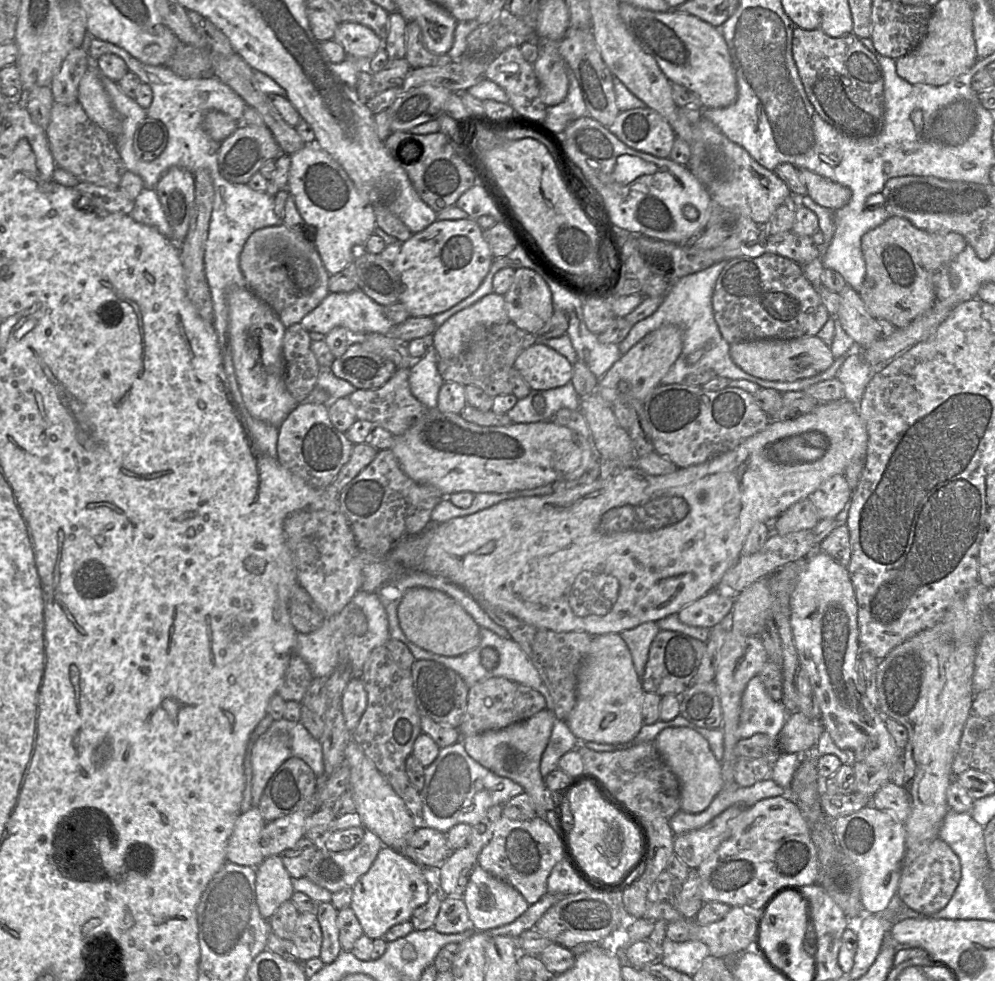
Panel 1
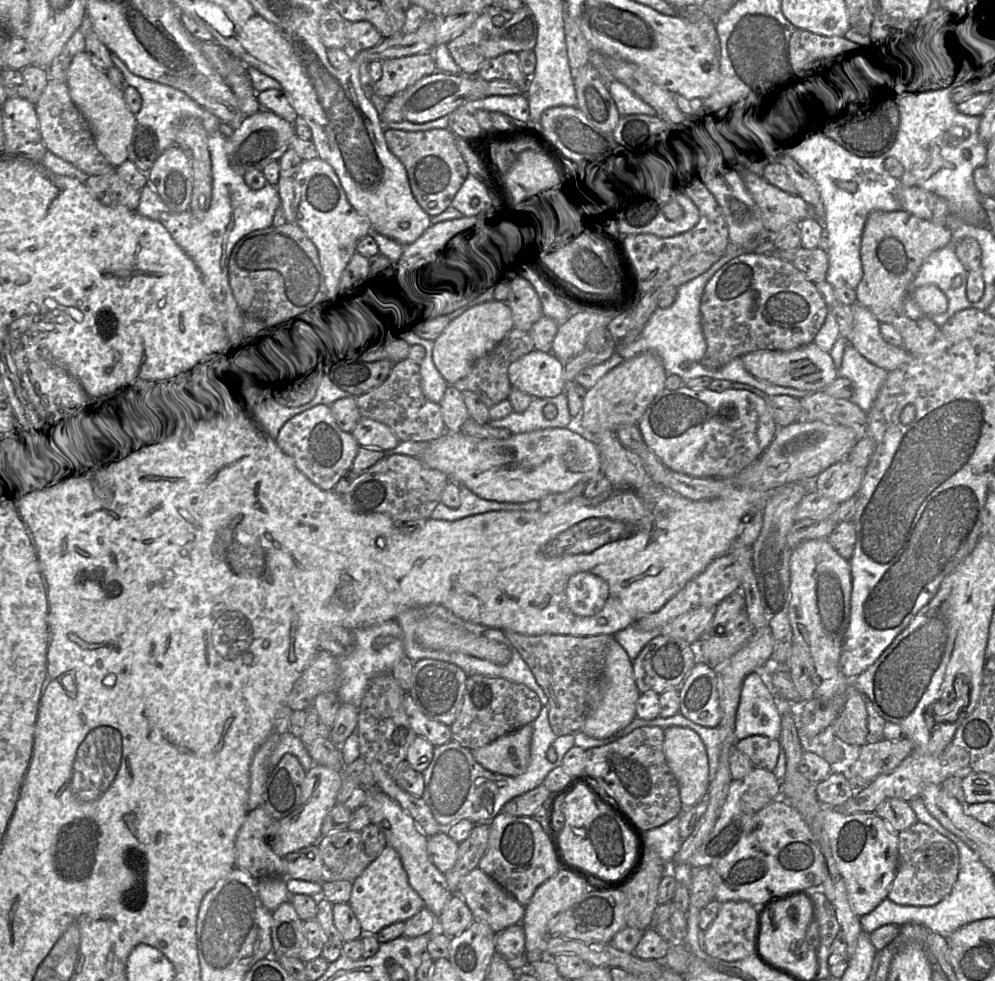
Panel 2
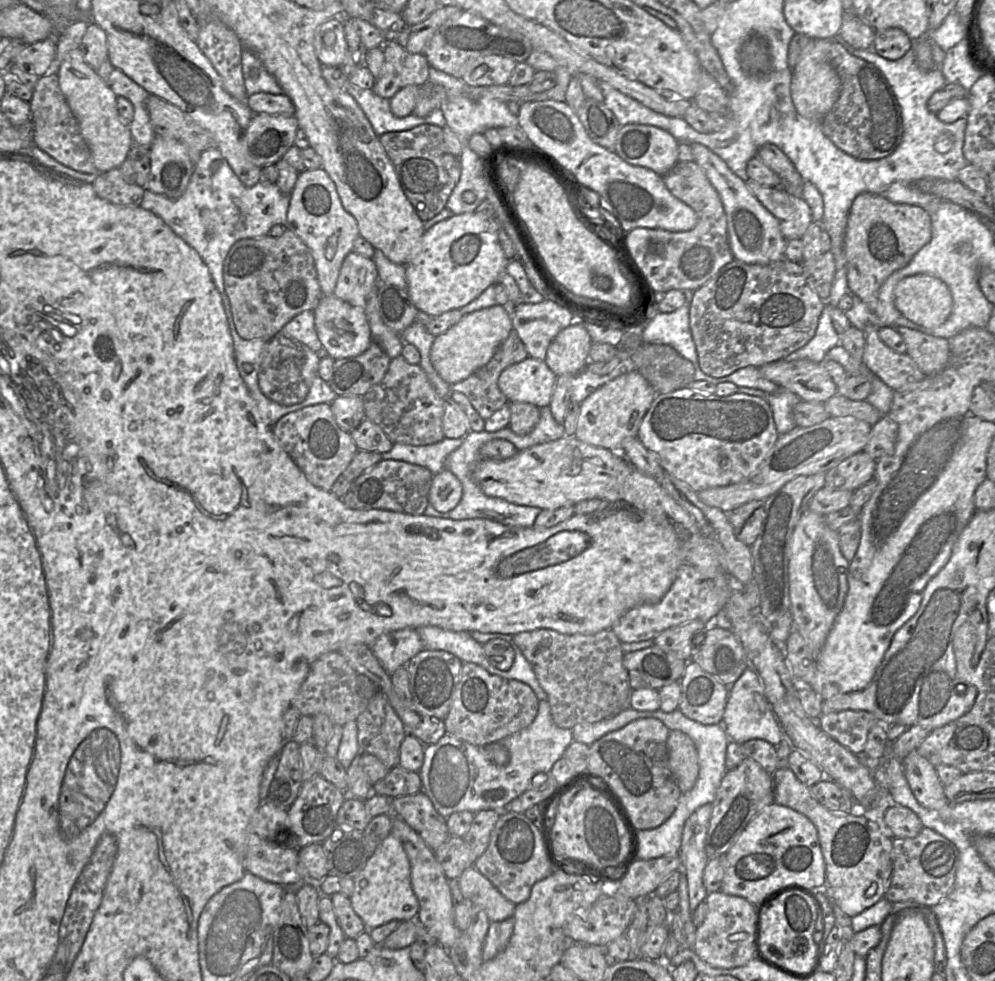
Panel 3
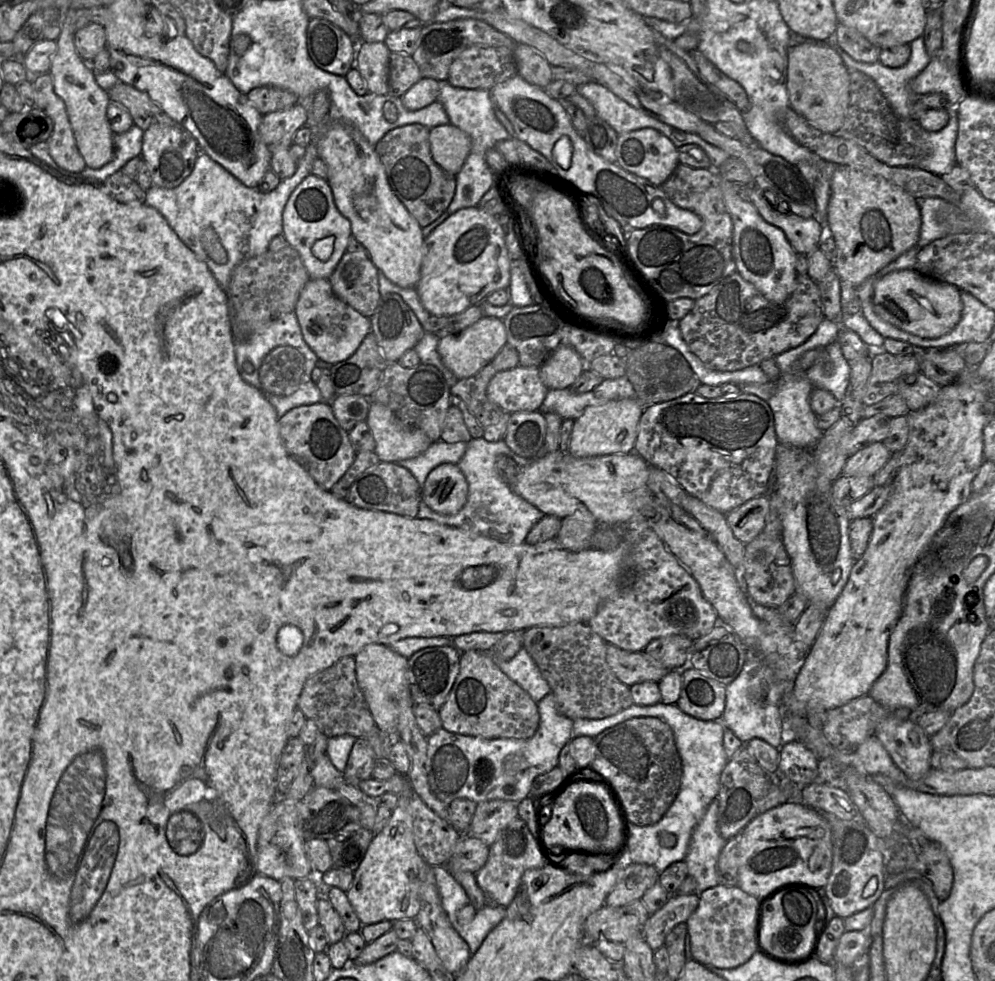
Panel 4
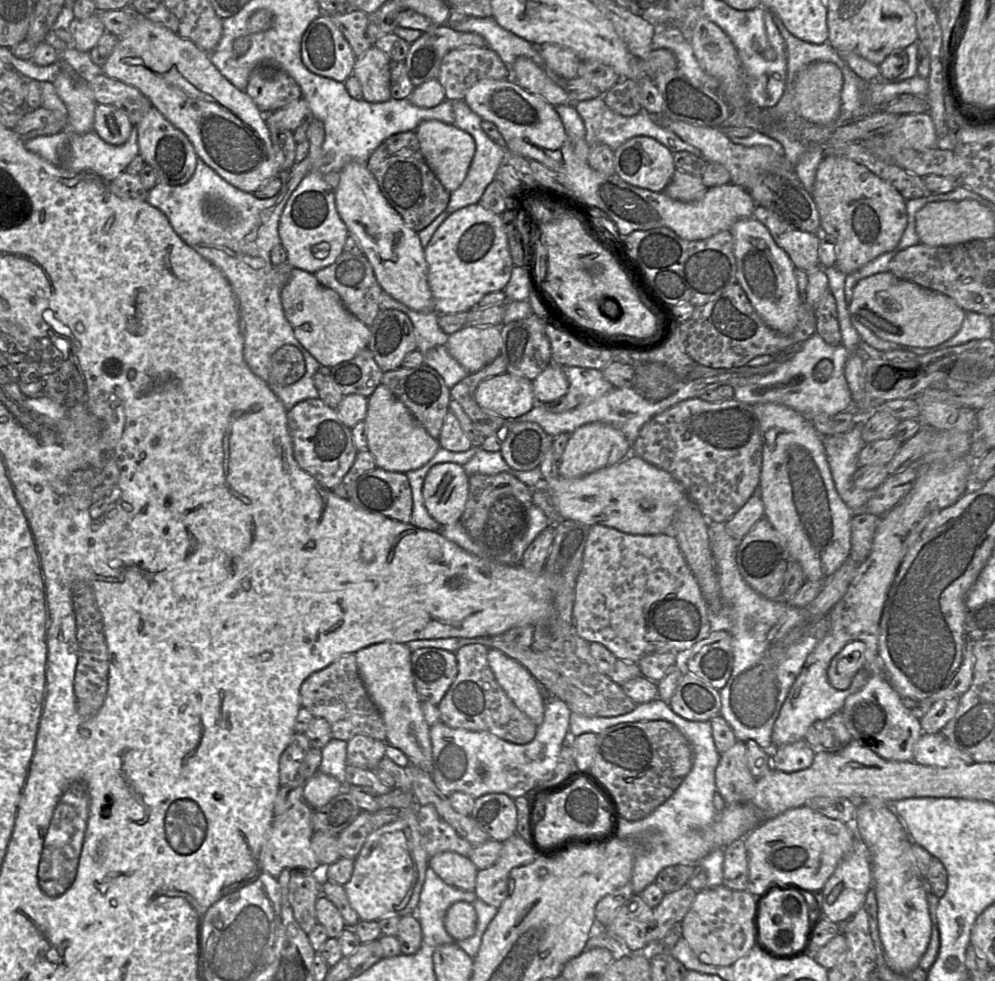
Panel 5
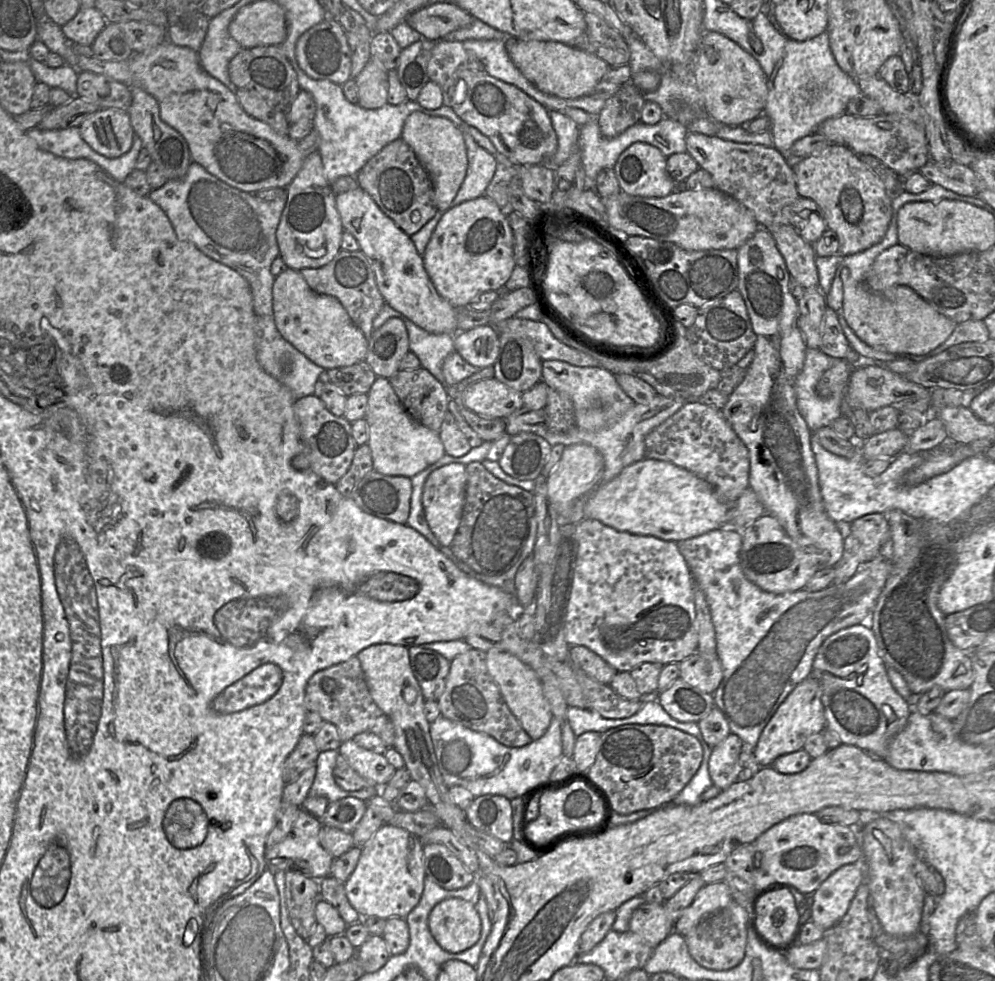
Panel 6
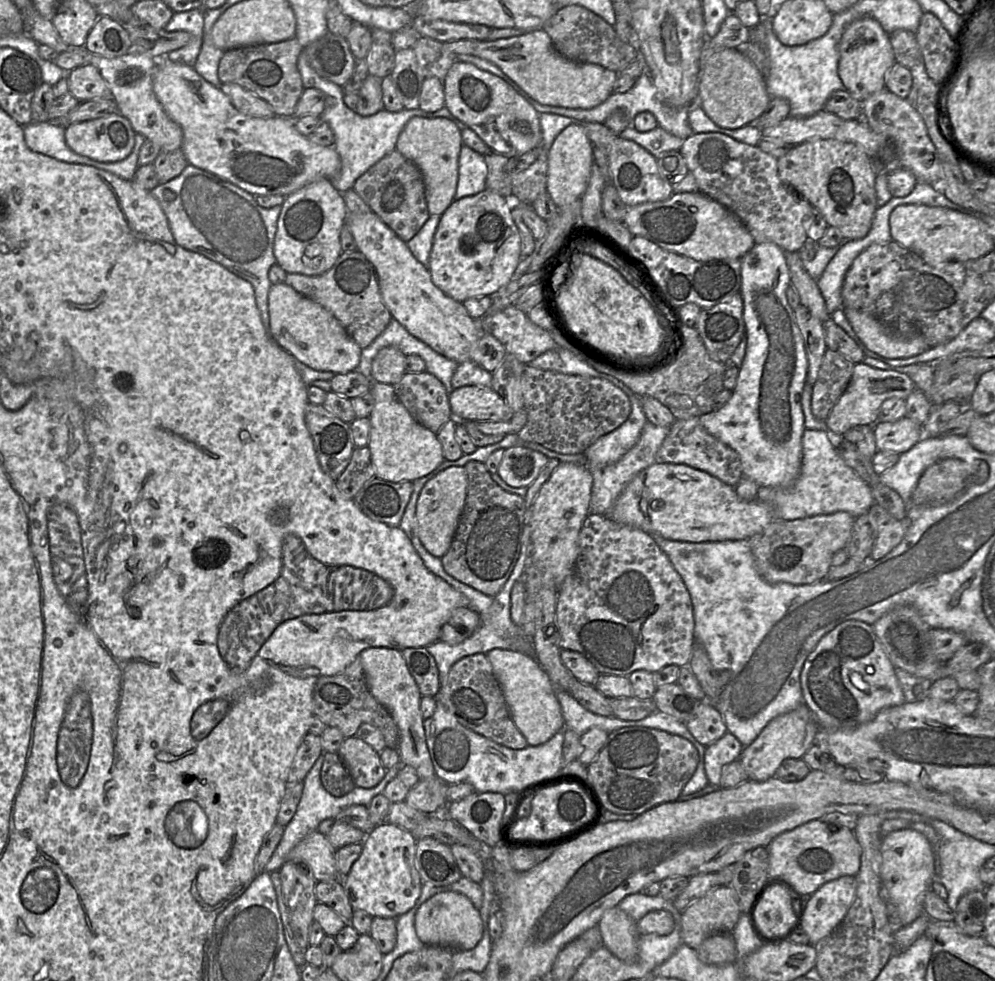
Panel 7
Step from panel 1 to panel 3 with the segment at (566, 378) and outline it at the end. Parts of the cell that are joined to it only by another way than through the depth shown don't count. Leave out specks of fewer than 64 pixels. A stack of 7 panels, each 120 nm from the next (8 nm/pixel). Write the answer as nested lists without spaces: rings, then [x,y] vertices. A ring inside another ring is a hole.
[[[527,357],[505,368],[498,387],[511,402],[526,402],[537,407],[549,406],[557,376],[544,360]]]

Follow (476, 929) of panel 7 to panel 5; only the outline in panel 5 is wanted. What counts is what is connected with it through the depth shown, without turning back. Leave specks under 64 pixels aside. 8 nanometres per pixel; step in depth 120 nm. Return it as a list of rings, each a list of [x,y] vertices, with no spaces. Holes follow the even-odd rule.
[[[464,901],[452,904],[445,914],[444,927],[455,941],[472,937],[477,927],[477,914],[474,906]]]

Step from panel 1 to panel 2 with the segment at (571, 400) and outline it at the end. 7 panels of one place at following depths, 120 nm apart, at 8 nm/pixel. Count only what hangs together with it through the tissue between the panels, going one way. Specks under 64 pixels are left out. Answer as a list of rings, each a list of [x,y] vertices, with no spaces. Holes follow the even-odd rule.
[[[565,392],[551,398],[533,397],[529,407],[522,413],[511,412],[488,424],[496,428],[506,428],[512,434],[526,433],[545,428],[566,428],[573,420],[569,413]]]

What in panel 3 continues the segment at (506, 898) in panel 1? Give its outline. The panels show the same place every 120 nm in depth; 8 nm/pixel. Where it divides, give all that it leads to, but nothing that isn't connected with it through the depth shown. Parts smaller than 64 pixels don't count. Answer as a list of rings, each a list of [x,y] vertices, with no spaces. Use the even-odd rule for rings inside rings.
[[[475,866],[462,873],[458,885],[465,902],[482,907],[490,922],[503,921],[514,915],[516,905],[507,900]]]

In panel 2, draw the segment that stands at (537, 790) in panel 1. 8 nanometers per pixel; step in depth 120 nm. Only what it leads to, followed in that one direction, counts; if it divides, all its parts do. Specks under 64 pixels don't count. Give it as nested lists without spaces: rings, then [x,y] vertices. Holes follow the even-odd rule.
[[[532,724],[501,736],[486,746],[472,750],[472,755],[486,770],[507,775],[523,774],[530,762]]]

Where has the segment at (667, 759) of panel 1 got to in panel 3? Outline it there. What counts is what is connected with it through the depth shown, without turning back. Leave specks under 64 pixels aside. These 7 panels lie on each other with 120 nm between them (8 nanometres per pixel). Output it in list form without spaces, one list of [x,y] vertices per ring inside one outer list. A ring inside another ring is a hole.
[[[670,730],[667,739],[670,769],[682,793],[695,785],[699,774],[698,754],[692,739],[679,730]]]

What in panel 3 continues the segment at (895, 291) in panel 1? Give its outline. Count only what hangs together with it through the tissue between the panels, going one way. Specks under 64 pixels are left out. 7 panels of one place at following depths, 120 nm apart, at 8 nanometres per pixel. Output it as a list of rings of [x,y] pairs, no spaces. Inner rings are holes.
[[[867,192],[857,195],[844,235],[849,293],[859,297],[874,313],[882,284],[893,272],[905,267],[931,237],[931,216],[922,207],[893,203]],[[897,327],[896,331],[906,343],[907,355],[926,376],[941,372],[950,357],[949,341],[907,327]]]

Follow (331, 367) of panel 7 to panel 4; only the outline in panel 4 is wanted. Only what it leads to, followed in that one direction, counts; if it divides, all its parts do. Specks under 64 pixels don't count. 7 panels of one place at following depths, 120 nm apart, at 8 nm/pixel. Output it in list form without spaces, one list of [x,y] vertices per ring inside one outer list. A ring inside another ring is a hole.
[[[312,279],[305,284],[294,310],[305,342],[320,360],[335,364],[357,350],[371,331],[371,317],[366,317],[340,299],[326,279]]]

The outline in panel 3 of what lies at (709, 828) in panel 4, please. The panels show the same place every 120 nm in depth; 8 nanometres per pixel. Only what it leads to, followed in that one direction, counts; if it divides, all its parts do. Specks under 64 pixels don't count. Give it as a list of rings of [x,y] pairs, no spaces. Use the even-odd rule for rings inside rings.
[[[713,802],[701,806],[689,816],[683,829],[679,857],[682,873],[687,879],[691,912],[708,894],[703,884],[703,872],[709,861],[705,851],[705,840],[712,811]]]

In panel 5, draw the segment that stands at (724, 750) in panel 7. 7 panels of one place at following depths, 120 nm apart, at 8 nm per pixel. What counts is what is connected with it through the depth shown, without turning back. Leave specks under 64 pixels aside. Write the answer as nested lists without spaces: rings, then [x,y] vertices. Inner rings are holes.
[[[744,742],[736,743],[720,755],[715,770],[717,791],[726,805],[751,803],[757,779],[747,765],[747,750]]]

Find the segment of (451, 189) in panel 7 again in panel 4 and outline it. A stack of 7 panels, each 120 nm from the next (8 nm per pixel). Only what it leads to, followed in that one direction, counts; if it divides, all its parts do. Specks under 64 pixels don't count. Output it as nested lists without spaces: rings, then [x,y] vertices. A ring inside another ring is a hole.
[[[452,124],[430,129],[429,142],[435,163],[453,176],[460,172],[472,149],[469,134]]]

